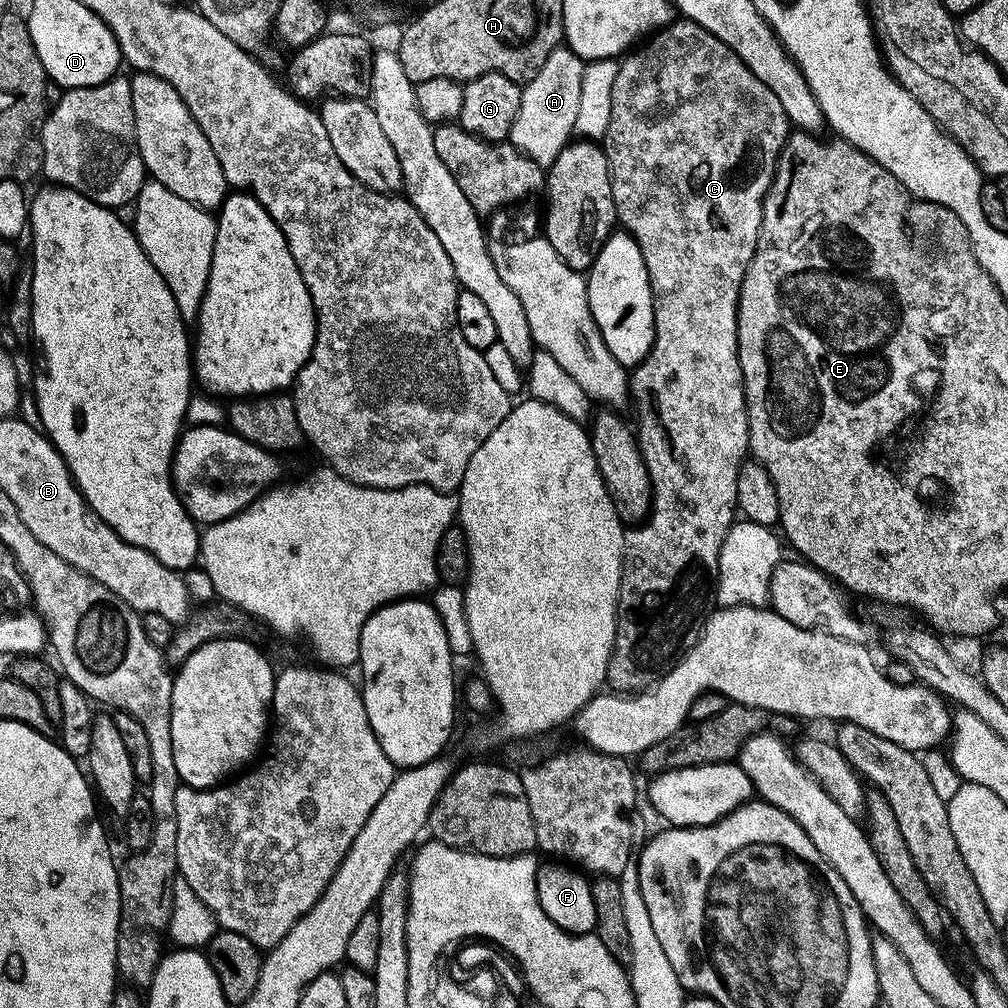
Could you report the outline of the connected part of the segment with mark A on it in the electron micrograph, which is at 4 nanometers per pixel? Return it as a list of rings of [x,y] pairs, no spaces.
[[[561,46],[554,50],[554,54],[550,54],[550,58],[546,58],[546,66],[542,66],[539,74],[523,85],[522,110],[518,110],[510,142],[539,168],[552,168],[554,162],[558,162],[558,154],[562,154],[562,150],[573,143],[585,67],[585,61],[577,58],[571,48]]]

